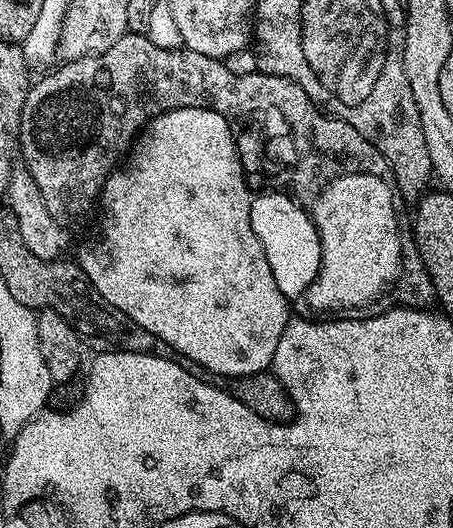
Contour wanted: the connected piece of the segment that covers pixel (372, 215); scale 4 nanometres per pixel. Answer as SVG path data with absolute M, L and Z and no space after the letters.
M356 173L344 175L329 183L316 195L311 217L319 234L321 259L324 261L322 285L308 287L315 306L341 306L362 302L370 297L375 300L388 289L387 280L393 276L395 264L403 263L401 230L393 230L391 206L396 202L392 185L384 178Z

